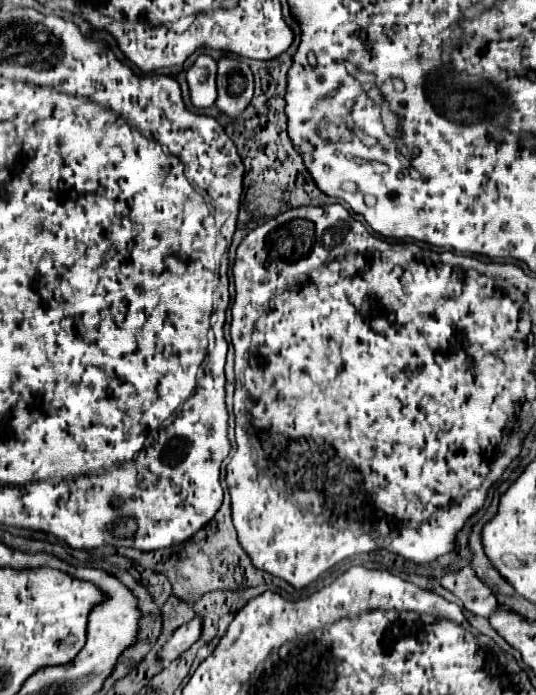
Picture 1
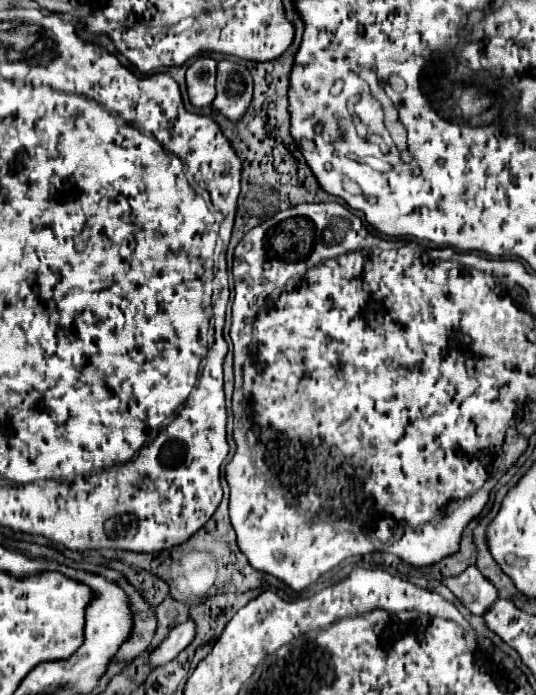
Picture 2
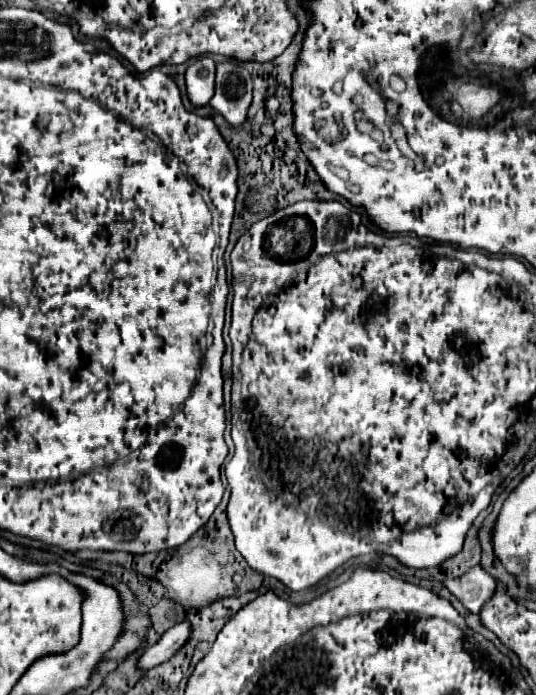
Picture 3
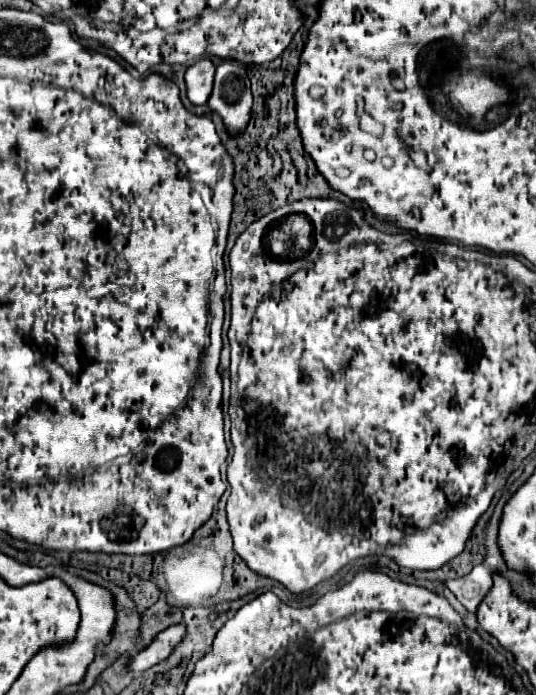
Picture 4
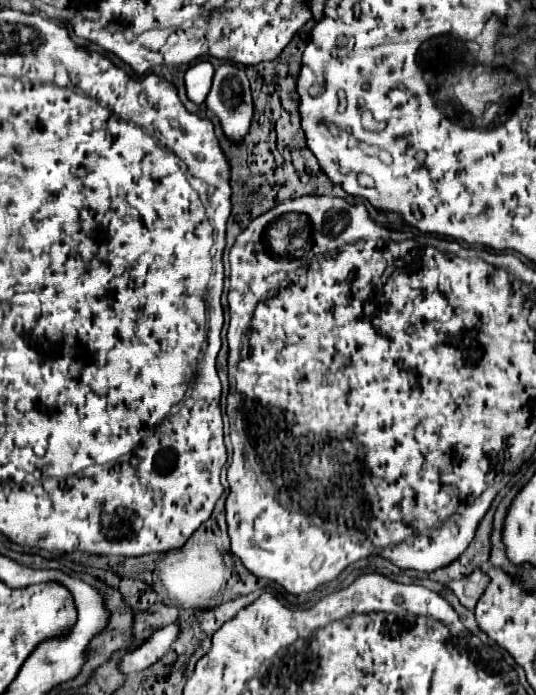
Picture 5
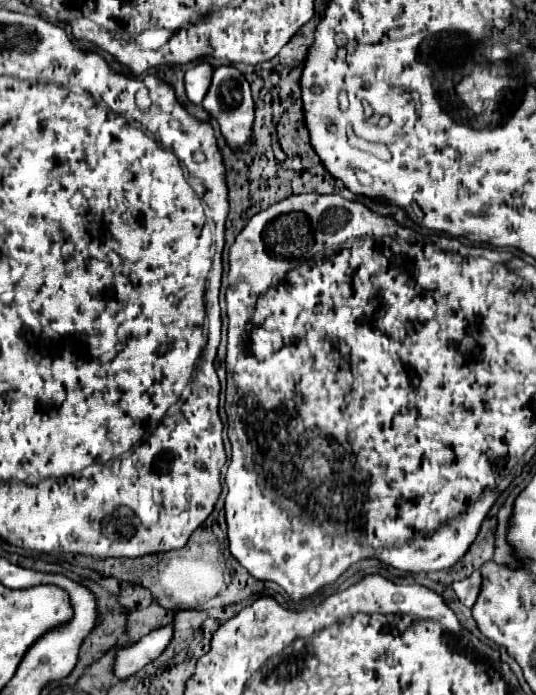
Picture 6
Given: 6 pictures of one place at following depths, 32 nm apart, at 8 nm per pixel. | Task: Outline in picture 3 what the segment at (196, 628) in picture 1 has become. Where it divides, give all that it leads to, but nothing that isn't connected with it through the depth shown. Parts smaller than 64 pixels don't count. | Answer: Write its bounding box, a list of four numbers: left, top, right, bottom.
[138,622,192,668]

